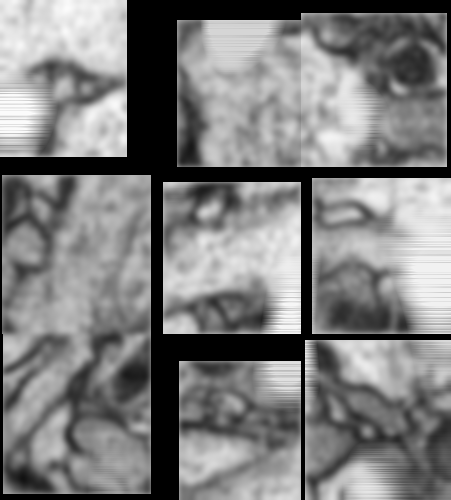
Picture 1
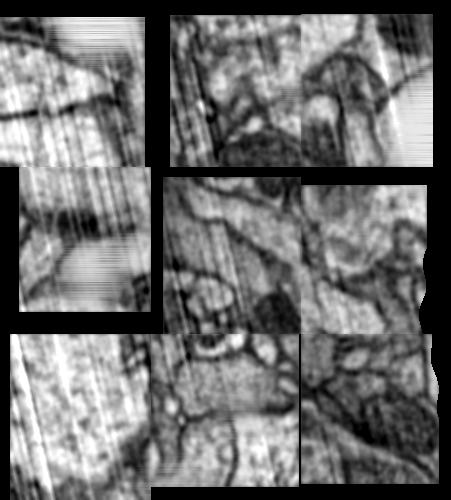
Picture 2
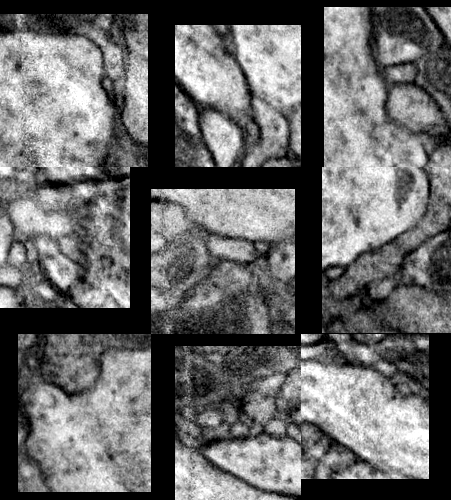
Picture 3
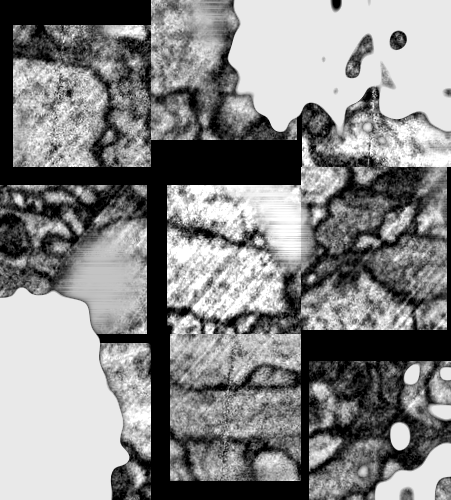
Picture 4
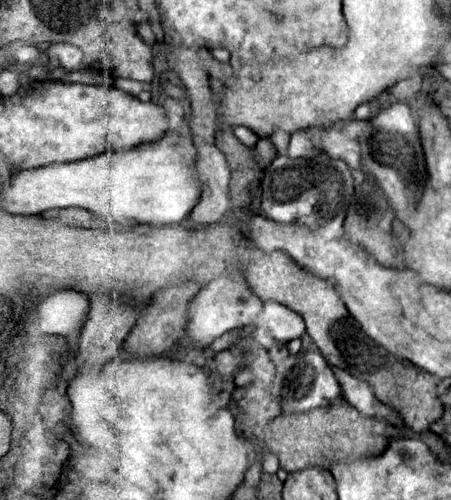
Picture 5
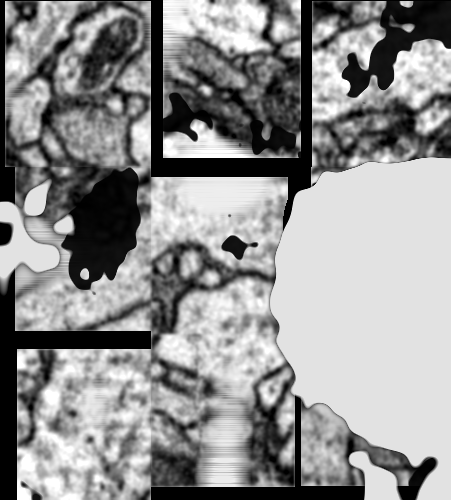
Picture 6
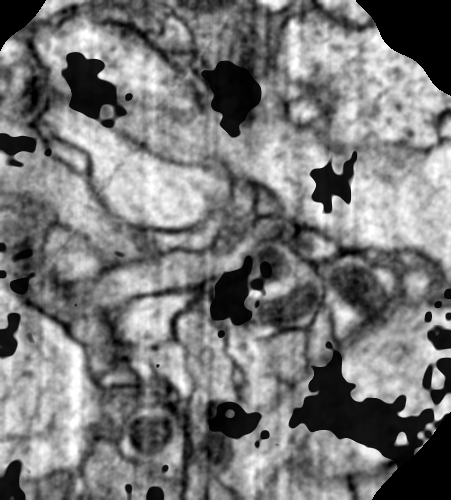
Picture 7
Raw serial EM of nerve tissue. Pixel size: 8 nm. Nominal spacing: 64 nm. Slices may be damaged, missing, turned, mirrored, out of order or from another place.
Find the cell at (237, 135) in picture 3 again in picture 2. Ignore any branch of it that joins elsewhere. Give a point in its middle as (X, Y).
(141, 254)

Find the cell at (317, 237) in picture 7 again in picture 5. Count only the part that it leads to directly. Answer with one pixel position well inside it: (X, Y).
(303, 144)

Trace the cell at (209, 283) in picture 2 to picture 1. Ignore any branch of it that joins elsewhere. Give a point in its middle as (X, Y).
(80, 467)

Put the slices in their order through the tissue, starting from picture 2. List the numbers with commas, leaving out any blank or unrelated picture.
2, 5, 4, 7, 1, 6, 3

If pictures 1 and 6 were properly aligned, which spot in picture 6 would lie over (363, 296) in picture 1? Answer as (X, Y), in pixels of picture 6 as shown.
(170, 453)

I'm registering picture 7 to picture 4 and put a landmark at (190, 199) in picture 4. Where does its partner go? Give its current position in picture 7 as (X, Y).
(388, 145)

